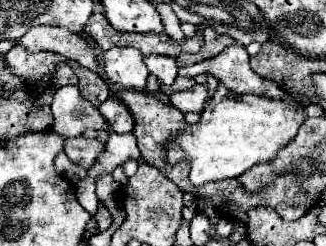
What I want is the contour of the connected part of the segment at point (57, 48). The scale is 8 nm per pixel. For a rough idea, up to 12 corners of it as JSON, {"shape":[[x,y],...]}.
{"shape":[[32,26],[18,46],[62,54],[88,70],[98,62],[84,36]]}

